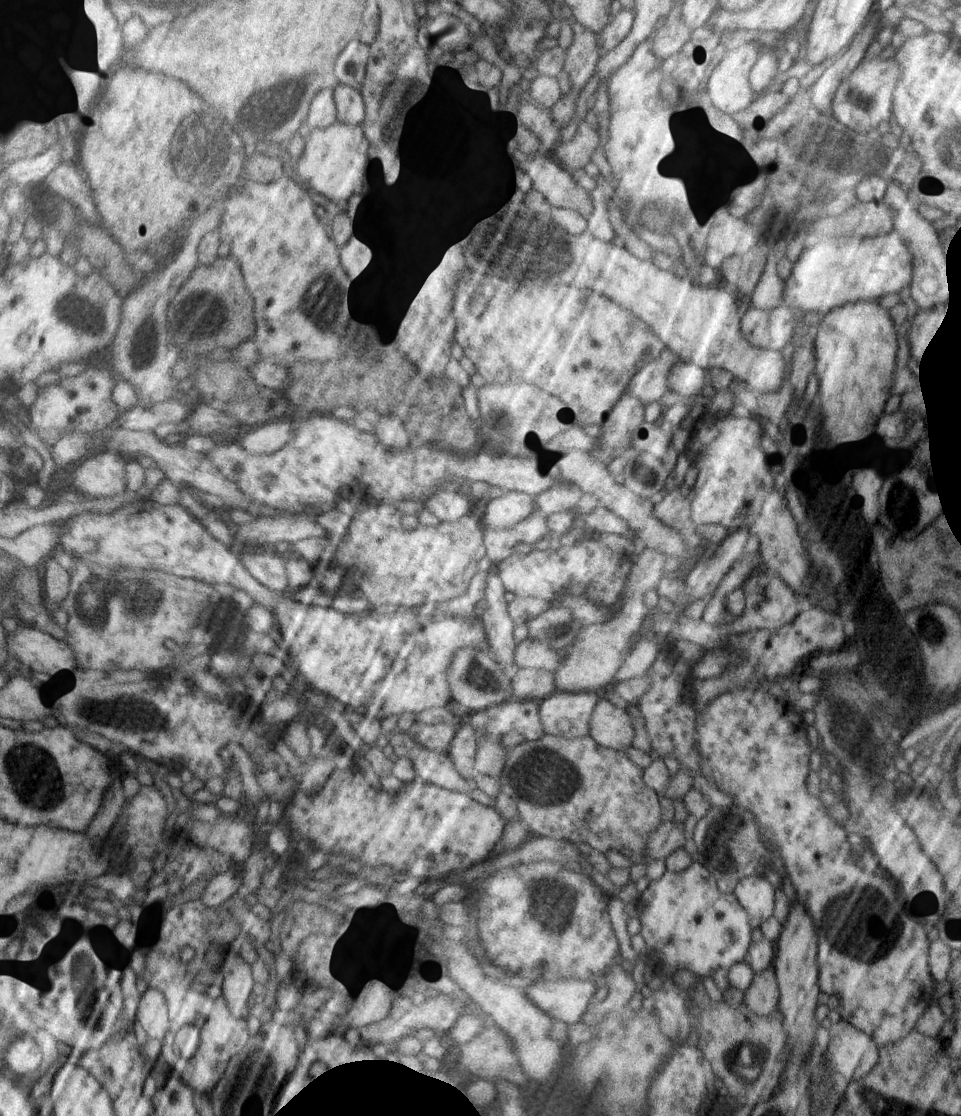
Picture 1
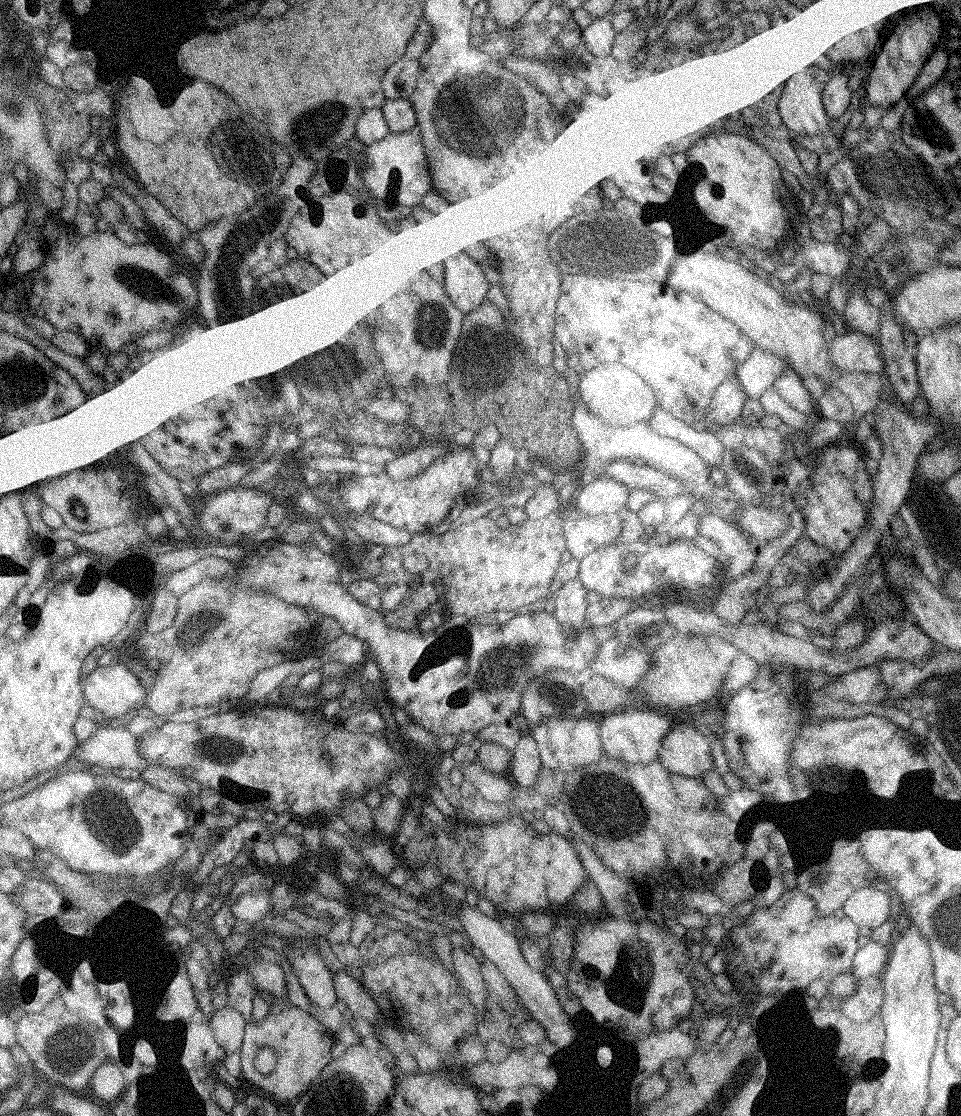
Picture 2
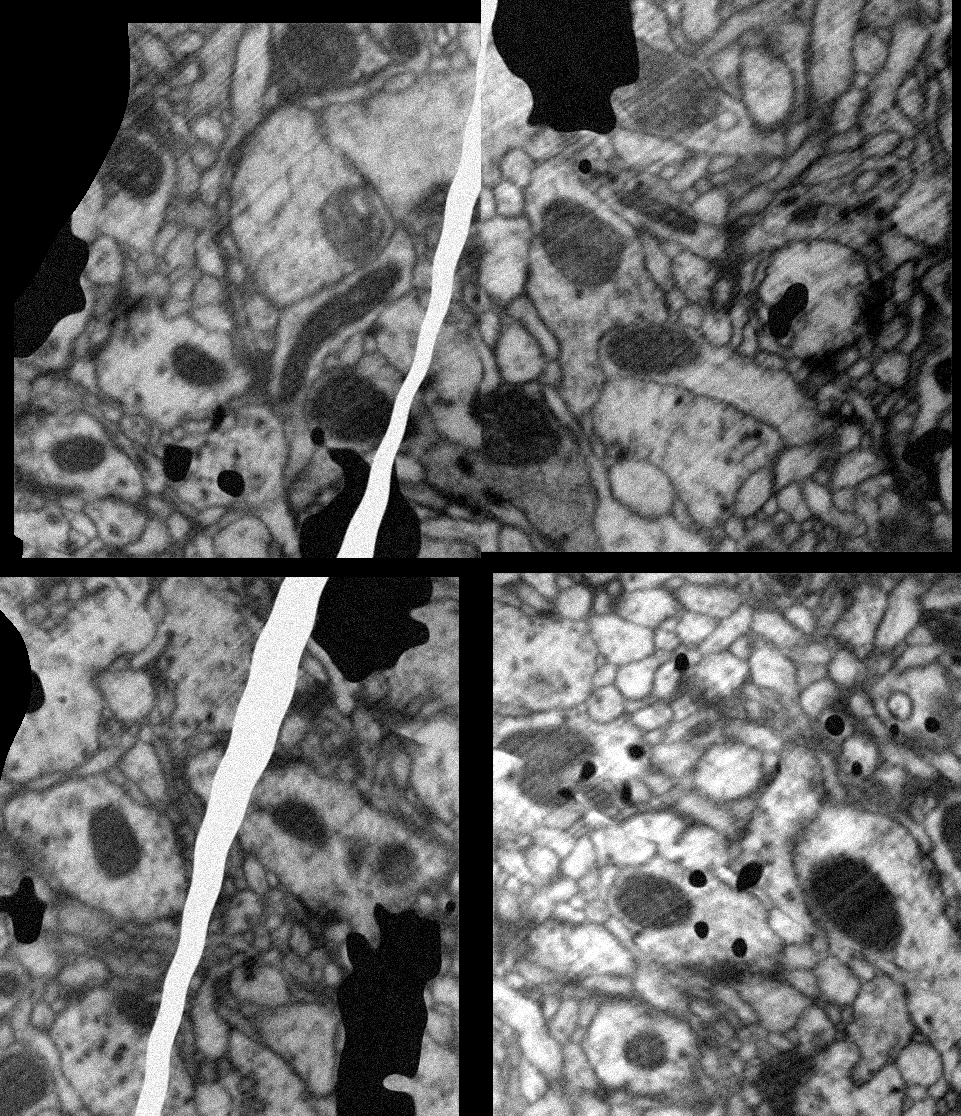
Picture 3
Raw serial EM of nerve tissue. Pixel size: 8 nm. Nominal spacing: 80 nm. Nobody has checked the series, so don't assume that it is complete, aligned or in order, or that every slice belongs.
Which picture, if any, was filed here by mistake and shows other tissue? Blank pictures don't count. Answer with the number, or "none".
none

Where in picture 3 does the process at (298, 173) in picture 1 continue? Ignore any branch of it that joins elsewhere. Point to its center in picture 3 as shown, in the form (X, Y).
(507, 242)

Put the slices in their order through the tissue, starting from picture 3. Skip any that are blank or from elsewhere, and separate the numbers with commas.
3, 2, 1

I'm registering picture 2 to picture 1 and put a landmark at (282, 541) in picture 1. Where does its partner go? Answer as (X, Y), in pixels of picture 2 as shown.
(394, 565)

